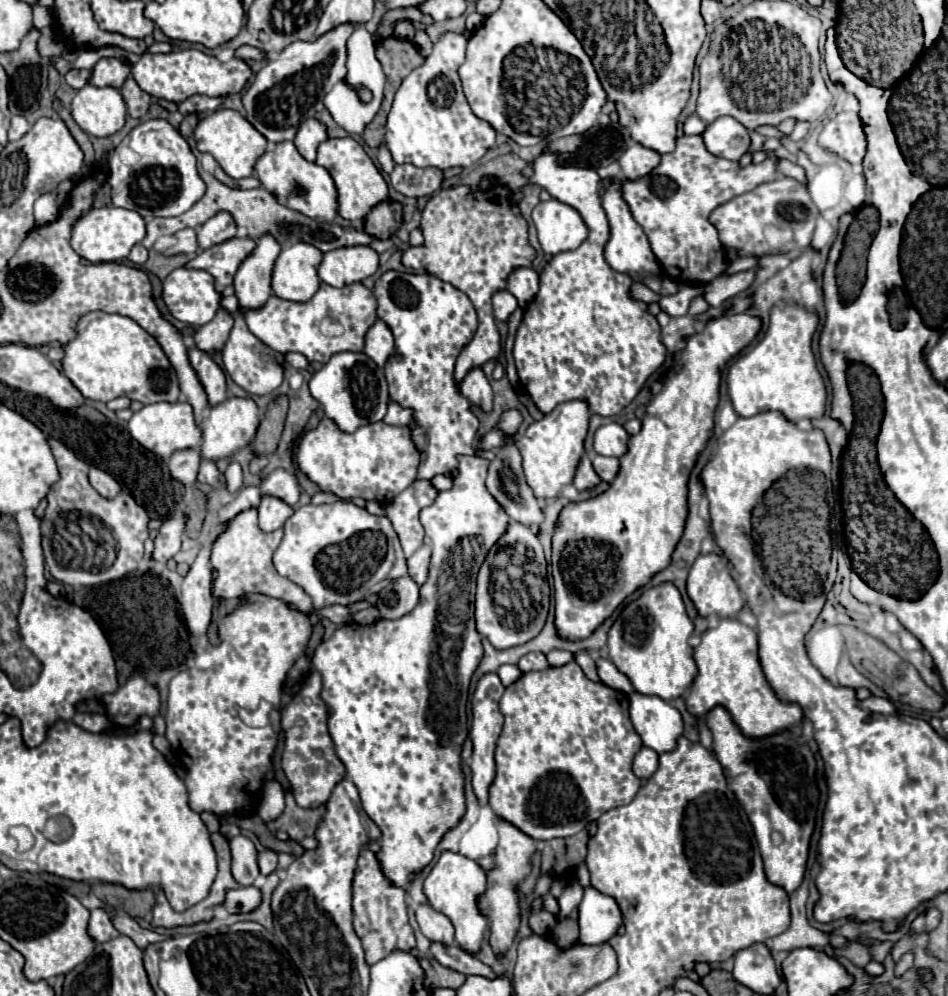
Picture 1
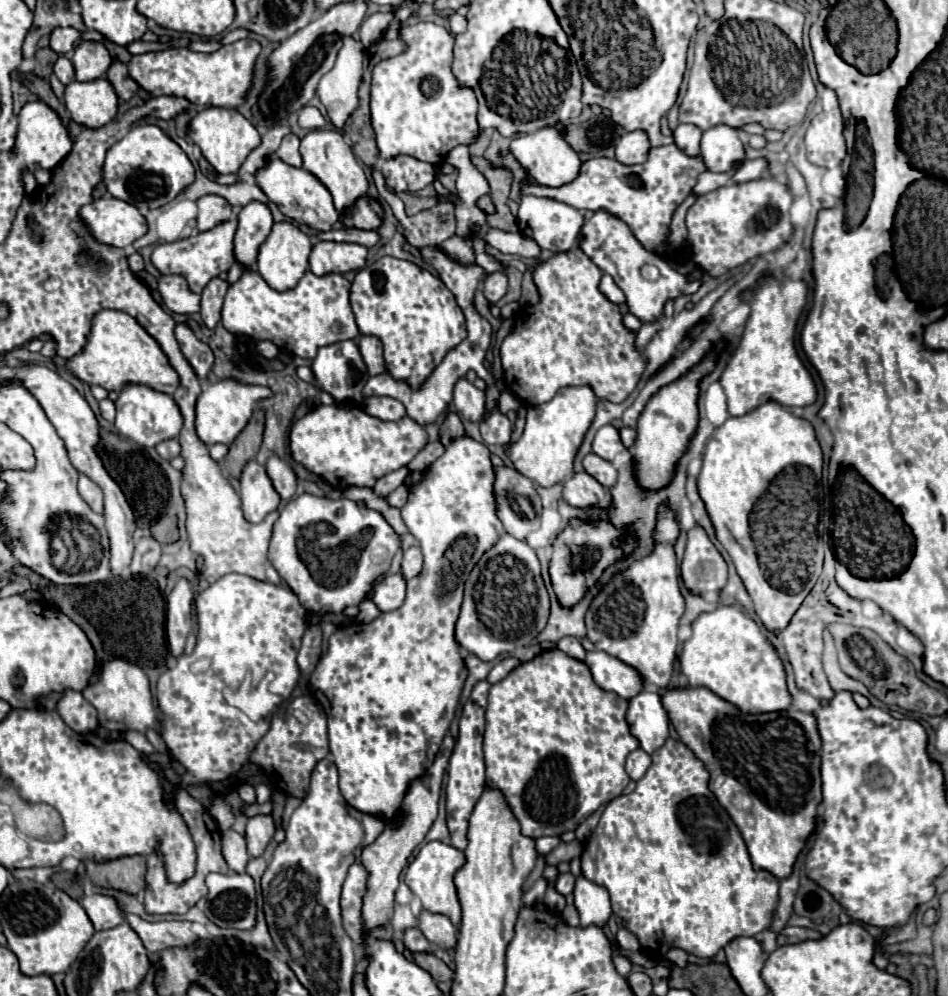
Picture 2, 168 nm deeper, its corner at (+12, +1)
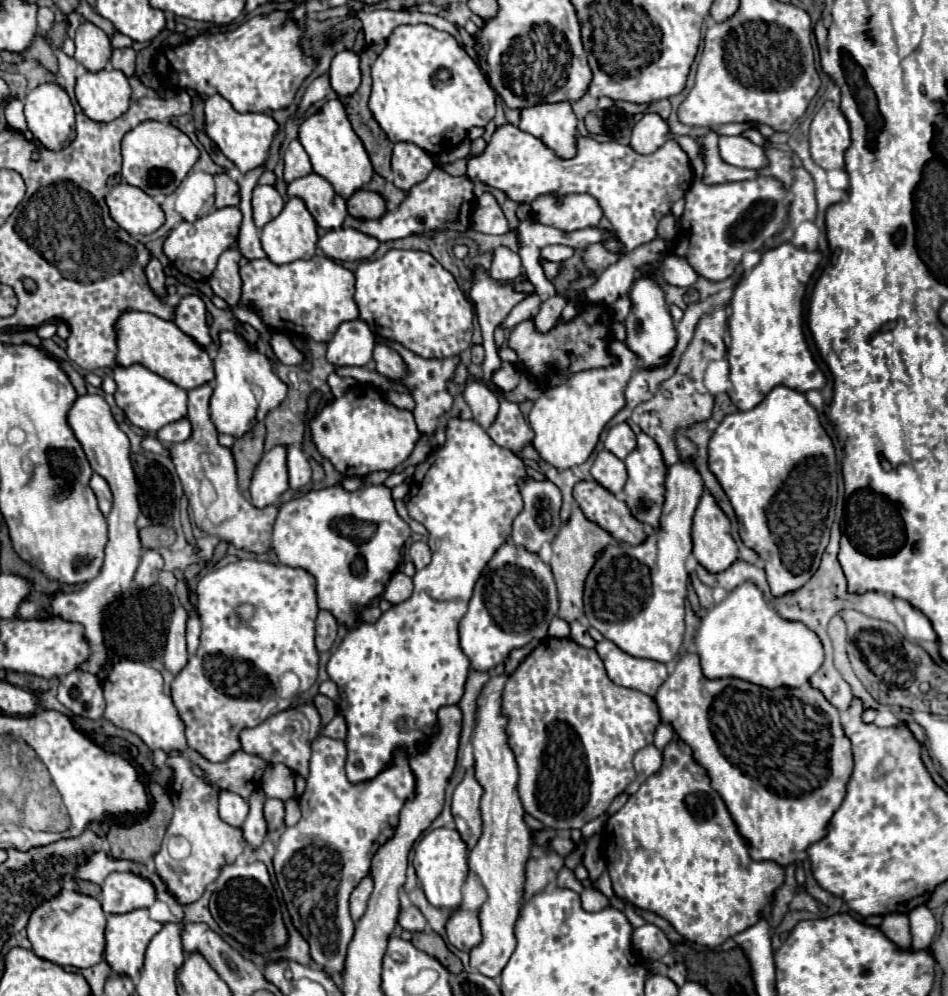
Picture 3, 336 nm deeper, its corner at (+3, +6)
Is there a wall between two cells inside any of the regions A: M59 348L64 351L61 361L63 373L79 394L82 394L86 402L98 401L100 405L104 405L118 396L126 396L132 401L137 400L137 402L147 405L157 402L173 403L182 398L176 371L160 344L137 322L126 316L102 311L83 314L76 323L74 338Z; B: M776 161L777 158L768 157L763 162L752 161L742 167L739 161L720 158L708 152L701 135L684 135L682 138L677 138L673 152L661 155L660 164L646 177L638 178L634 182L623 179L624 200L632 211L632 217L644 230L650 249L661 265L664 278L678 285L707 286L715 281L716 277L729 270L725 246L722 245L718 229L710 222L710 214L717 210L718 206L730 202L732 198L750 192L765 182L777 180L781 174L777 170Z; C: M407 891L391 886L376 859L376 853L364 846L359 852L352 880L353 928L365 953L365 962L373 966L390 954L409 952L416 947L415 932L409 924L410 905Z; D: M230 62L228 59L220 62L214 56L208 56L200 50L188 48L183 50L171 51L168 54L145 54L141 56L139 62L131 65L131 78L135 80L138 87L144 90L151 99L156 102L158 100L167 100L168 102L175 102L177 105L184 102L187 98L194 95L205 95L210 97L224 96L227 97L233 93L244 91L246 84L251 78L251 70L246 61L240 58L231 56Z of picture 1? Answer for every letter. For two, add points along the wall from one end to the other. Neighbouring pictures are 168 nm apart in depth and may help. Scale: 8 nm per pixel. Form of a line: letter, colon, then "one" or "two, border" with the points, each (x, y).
A: one
B: one
C: one
D: one

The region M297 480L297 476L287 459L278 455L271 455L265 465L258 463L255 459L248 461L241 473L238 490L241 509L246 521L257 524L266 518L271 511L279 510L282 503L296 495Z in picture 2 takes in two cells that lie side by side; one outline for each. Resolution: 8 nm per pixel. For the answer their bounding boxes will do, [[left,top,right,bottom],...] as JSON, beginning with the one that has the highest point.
[[266,455,297,503],[239,459,282,523]]

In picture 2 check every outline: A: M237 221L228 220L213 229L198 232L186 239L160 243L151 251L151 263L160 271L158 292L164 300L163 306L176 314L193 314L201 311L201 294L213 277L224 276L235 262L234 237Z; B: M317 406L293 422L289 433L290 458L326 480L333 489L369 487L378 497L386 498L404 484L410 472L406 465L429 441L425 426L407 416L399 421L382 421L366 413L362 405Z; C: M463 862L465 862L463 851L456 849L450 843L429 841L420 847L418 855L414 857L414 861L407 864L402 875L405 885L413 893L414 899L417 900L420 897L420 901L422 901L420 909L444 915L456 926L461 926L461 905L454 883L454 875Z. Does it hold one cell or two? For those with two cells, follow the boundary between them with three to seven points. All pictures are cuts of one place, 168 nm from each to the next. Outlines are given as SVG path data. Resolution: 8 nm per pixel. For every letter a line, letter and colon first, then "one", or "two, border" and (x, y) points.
A: two, border (161, 275), (177, 274), (192, 291), (200, 294)
B: two, border (405, 466), (387, 472), (371, 488)
C: one

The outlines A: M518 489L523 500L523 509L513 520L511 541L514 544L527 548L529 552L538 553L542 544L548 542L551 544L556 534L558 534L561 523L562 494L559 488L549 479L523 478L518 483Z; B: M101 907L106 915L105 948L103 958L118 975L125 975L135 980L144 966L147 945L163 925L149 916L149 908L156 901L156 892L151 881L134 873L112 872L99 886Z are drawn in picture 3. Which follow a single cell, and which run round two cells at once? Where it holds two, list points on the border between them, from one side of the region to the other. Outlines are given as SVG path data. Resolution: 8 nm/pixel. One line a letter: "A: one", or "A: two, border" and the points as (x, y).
A: one
B: two, border (146, 909), (139, 908), (126, 913), (108, 913), (106, 915)

